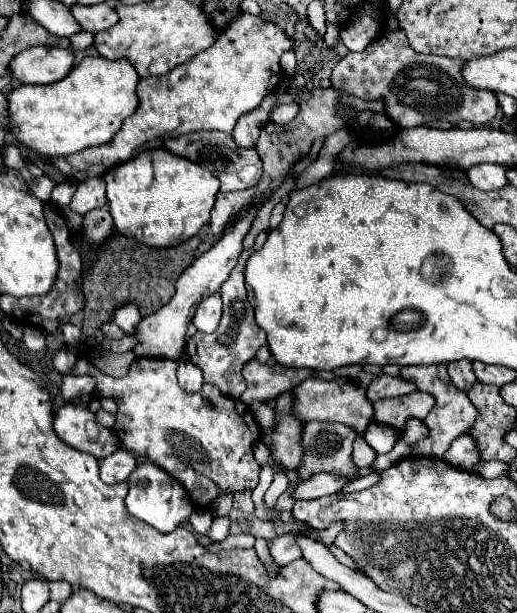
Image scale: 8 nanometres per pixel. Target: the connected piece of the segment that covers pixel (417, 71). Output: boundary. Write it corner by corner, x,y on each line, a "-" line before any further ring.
402,29
382,31
362,53
348,53
332,71
332,87
364,101
384,101
384,111
398,127
412,129
434,121
470,121
486,125
498,111
498,99
490,91
474,91
462,79
462,59
416,53

